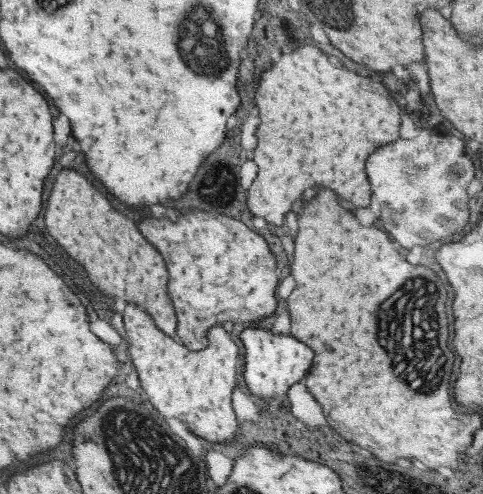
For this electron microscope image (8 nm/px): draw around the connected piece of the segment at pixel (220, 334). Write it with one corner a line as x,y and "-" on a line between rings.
128,304
124,310
123,323
126,336
130,340
128,347
134,368
137,371
140,387
147,394
148,402
162,414
178,418
190,432
202,436
210,442
232,442
236,437
241,423
235,415
231,396
236,386
236,362
238,362
238,346
222,330
220,326
211,328
208,332
208,346
204,350
188,350
184,345
178,345
172,337
160,332
152,318
144,314
144,310

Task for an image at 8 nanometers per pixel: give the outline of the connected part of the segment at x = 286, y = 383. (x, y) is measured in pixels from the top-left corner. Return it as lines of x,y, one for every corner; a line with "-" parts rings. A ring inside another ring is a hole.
248,326
240,334
240,338
247,350
244,358
244,380
248,390
258,398
274,398
280,394
287,394
288,389
300,382
310,364
312,364
312,350
300,344
292,336
274,336
272,332
257,326

